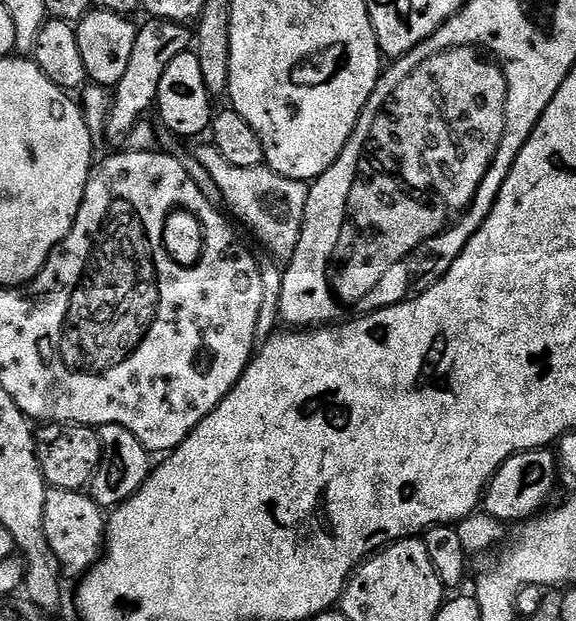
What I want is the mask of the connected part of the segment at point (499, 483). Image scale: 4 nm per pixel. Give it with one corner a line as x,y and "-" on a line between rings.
534,448
531,452
517,452
496,470
494,478
488,482
483,493
482,507
487,515
498,520
526,522
554,494
555,480
557,484
557,456
554,451

